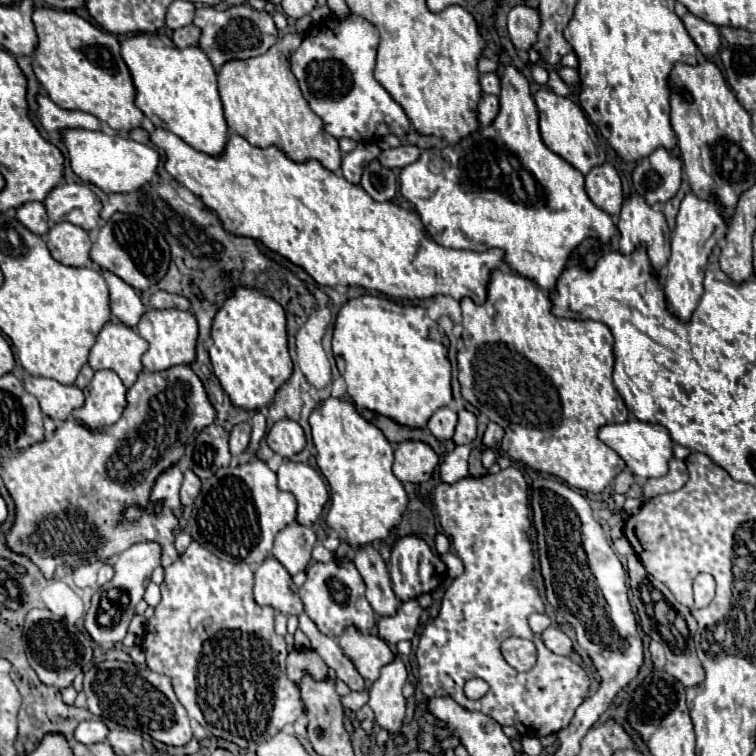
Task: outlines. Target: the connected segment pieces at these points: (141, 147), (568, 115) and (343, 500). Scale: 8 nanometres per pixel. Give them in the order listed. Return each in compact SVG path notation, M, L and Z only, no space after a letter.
M65 128L61 132L61 138L67 146L73 172L81 180L95 184L97 188L101 188L107 194L131 192L155 178L155 170L159 164L159 152L147 144L139 144L121 134L109 136L101 130L91 132L91 130L83 130L83 128Z
M541 88L533 96L533 100L535 100L537 108L539 108L541 138L547 144L549 150L559 154L563 160L567 160L581 174L587 174L593 166L599 166L599 164L605 162L605 152L601 152L599 138L597 138L593 126L587 122L583 110L571 98L559 96L551 88Z
M327 398L311 412L309 424L317 448L317 466L329 482L331 508L327 524L353 548L387 538L407 508L405 488L391 472L391 442L357 412L351 400Z

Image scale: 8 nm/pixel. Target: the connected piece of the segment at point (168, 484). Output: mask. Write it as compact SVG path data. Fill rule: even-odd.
M175 464L175 468L169 468L167 472L163 472L163 476L159 476L159 480L155 482L155 488L151 492L151 498L157 502L163 500L165 506L169 506L171 510L177 510L181 506L179 498L181 480L183 480L183 474L181 474L179 466Z

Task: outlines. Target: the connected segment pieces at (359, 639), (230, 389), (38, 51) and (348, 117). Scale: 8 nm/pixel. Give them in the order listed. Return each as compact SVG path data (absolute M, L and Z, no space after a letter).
M347 626L343 634L337 638L343 654L355 664L357 672L367 680L379 678L379 668L391 660L393 652L387 642L369 632L361 632L355 626Z
M233 286L233 294L221 304L211 328L213 346L209 350L213 372L235 406L249 412L263 410L271 404L277 388L287 382L293 362L287 350L285 312L271 296L255 288Z
M35 6L33 10L33 24L39 36L39 42L33 52L33 72L41 86L47 90L49 98L69 110L81 110L89 112L101 122L107 122L113 130L125 130L129 132L135 126L141 126L143 112L135 106L135 86L131 84L129 68L125 66L121 54L119 54L119 40L111 32L97 30L91 22L75 14L73 10L57 10L49 6Z
M349 14L347 18L329 18L311 26L289 60L311 110L335 138L351 138L357 142L379 140L387 134L403 138L411 126L405 110L373 76L377 44L377 28L365 18Z

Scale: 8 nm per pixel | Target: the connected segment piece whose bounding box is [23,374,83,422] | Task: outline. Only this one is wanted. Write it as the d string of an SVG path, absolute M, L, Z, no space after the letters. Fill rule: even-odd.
M25 374L23 388L39 400L43 414L57 422L67 420L71 410L83 406L83 392L75 384L65 386L51 378L35 378Z

